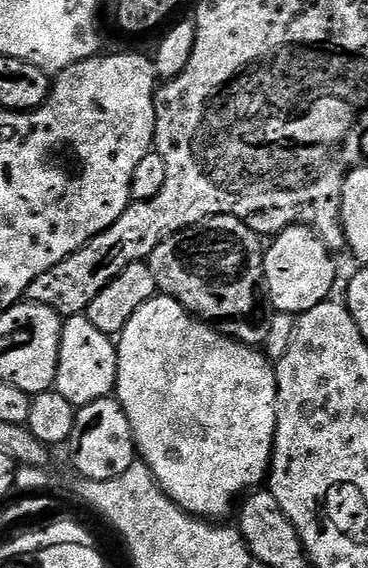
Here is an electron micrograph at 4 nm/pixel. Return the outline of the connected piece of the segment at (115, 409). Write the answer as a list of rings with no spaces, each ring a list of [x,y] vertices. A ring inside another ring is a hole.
[[[118,398],[98,399],[78,408],[75,412],[73,436],[80,438],[73,463],[83,479],[113,481],[113,477],[121,477],[121,473],[125,473],[125,469],[137,461],[133,429]]]

